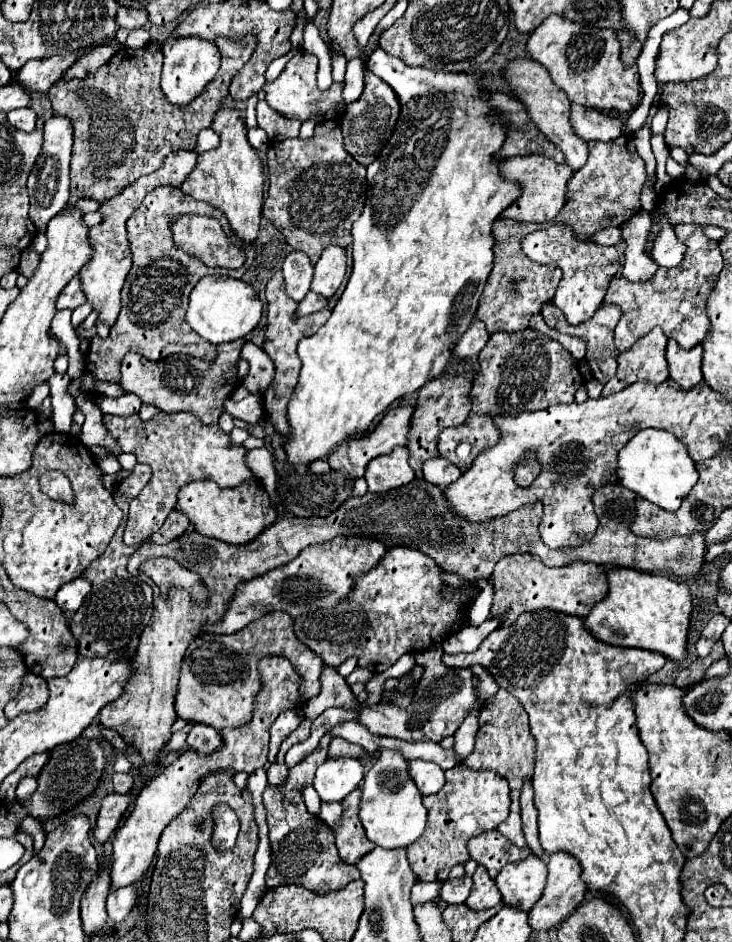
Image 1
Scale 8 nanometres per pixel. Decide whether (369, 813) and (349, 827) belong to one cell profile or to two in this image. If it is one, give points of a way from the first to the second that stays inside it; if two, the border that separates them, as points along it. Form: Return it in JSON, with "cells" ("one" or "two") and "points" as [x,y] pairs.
{"cells":"two","points":[[360,788],[361,797],[358,817],[369,842],[377,846]]}

